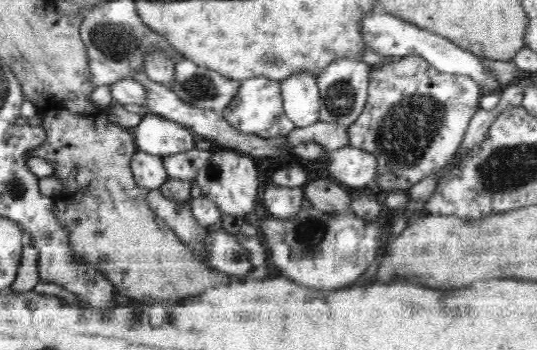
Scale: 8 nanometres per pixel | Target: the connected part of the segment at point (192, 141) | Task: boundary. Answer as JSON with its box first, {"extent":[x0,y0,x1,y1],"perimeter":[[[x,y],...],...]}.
{"extent":[131,113,200,156],"perimeter":[[[143,113],[141,121],[131,131],[137,149],[151,155],[172,156],[177,153],[193,151],[196,149],[195,147],[199,147],[200,137],[197,137],[190,128],[183,127],[180,123],[153,113]]]}

